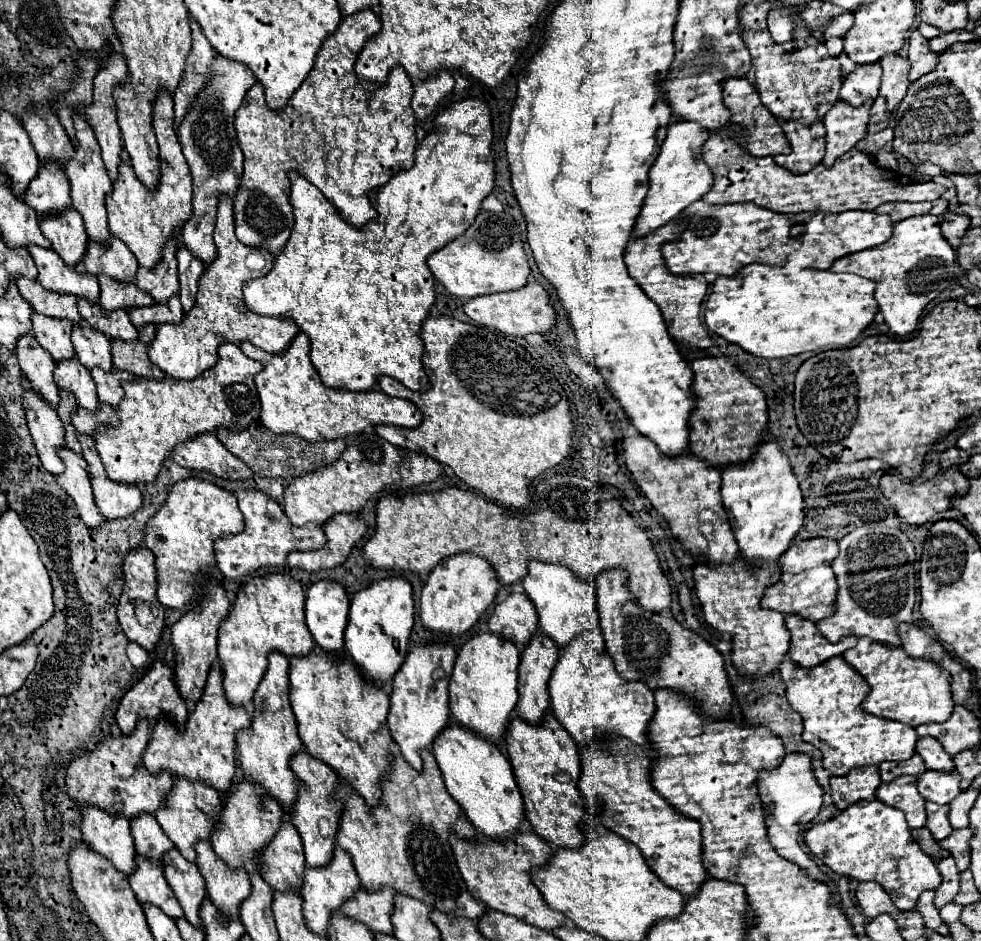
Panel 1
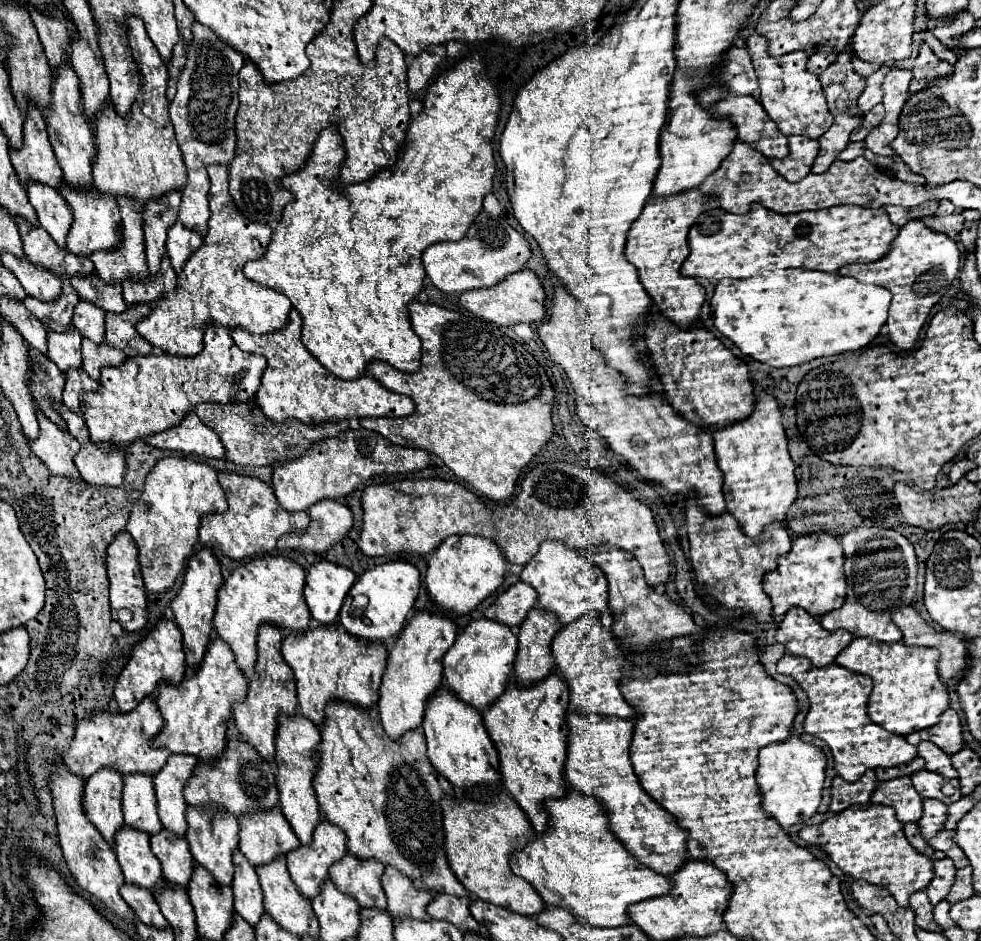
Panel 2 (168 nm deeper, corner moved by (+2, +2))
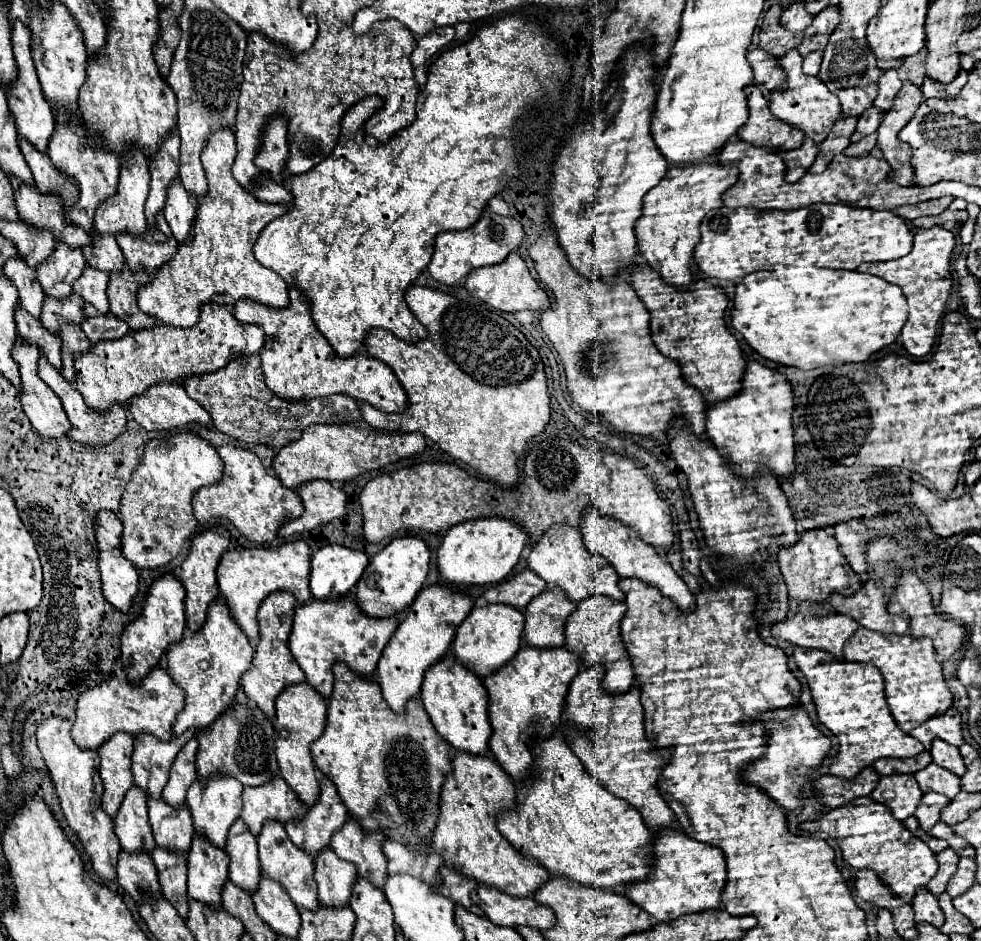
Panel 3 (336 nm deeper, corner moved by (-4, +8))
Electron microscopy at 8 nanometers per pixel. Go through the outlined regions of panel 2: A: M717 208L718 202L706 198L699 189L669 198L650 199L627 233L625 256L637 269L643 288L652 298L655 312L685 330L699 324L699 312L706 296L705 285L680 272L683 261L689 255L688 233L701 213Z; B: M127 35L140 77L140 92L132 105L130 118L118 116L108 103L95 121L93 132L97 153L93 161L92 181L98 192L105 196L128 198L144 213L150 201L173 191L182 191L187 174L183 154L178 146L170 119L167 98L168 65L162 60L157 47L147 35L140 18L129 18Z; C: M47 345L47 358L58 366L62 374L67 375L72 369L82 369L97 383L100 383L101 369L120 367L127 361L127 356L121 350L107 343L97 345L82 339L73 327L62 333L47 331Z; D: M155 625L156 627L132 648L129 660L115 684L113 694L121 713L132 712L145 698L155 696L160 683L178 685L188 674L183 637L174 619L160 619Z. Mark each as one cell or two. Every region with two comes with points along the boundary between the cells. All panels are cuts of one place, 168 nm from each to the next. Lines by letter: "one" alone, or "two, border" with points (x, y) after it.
A: one
B: one
C: two, border (82, 339), (81, 354), (81, 368)
D: one

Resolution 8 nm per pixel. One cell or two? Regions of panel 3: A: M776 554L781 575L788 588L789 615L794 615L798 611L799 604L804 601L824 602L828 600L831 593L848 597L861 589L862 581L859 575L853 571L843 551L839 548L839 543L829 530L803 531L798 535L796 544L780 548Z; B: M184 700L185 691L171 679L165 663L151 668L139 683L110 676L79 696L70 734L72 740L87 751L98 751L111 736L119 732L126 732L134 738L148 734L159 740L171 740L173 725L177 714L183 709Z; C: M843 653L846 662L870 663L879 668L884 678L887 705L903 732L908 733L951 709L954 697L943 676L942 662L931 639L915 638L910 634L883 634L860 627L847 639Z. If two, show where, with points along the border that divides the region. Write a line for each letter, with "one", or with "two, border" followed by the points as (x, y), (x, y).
A: one
B: one
C: one

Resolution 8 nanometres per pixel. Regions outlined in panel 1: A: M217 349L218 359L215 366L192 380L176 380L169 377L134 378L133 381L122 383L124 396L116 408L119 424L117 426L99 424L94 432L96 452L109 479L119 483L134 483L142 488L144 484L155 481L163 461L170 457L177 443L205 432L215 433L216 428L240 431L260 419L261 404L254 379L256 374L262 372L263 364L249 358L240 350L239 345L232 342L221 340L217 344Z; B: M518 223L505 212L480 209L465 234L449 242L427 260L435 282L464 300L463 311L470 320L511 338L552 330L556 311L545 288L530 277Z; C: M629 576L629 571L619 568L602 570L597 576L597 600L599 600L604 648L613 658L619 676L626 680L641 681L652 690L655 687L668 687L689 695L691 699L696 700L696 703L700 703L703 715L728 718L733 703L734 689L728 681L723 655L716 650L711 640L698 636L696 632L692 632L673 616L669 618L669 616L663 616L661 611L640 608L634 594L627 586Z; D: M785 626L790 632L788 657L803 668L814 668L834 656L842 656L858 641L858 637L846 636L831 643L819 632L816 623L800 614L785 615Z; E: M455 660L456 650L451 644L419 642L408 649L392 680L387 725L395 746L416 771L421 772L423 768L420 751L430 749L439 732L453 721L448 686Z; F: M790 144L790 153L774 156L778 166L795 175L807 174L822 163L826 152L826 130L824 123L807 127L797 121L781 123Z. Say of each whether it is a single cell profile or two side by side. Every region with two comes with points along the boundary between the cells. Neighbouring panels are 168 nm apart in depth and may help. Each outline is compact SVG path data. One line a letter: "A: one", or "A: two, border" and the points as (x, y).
A: one
B: two, border (530, 277), (521, 287), (516, 289), (480, 294), (464, 301)
C: one
D: one
E: one
F: one

